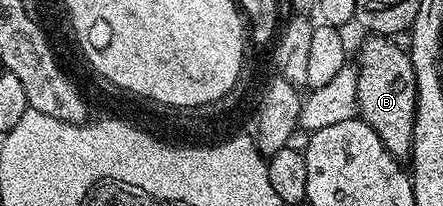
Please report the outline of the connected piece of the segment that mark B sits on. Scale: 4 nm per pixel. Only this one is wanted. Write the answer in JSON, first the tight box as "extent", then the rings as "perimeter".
{"extent":[358,35,417,161],"perimeter":[[[382,35],[366,37],[360,49],[358,64],[358,105],[361,120],[373,127],[383,145],[399,161],[407,160],[412,154],[413,125],[416,118],[417,85],[413,63],[407,50]]]}

